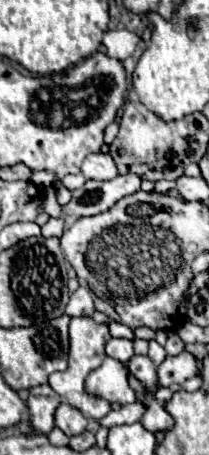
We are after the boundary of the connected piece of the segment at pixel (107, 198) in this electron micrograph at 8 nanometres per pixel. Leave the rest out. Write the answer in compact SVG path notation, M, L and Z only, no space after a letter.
M136 174L116 176L114 180L106 180L106 182L86 180L82 188L72 192L72 200L62 208L62 212L74 218L106 212L120 198L138 192L140 184L142 184L142 178Z

